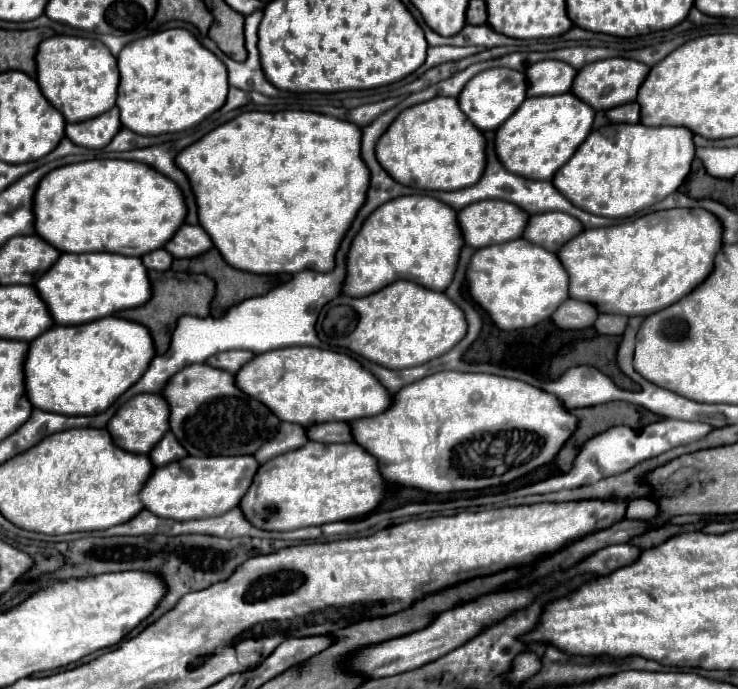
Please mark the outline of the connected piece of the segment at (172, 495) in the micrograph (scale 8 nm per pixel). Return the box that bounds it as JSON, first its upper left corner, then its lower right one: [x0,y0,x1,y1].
[141,456,259,520]

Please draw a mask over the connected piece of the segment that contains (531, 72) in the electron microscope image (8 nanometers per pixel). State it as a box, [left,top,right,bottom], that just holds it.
[525,60,577,96]

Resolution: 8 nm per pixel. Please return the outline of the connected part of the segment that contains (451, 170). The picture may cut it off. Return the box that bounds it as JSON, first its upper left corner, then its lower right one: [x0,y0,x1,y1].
[375,96,485,190]

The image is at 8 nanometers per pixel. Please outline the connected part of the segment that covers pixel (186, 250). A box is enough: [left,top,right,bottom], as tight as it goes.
[165,224,213,258]

